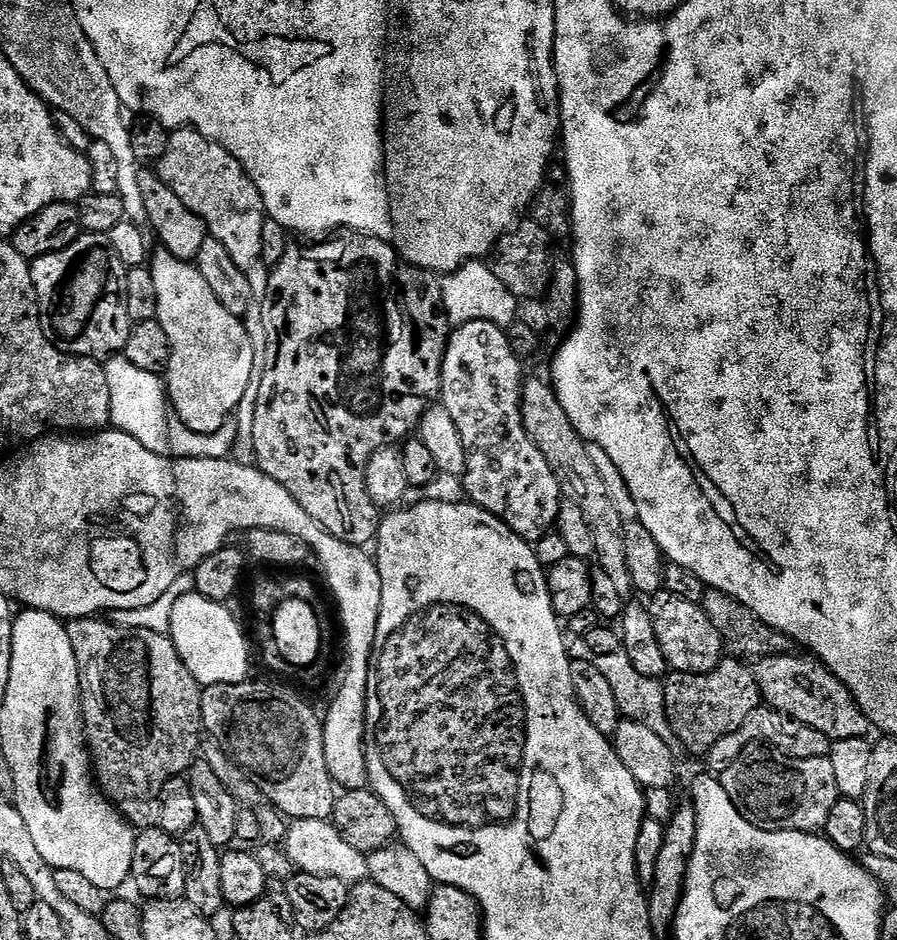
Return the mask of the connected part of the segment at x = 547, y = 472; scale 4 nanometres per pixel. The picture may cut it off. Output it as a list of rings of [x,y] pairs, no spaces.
[[[474,321],[466,322],[465,325],[460,327],[453,327],[448,337],[448,345],[444,347],[439,399],[442,401],[442,407],[450,410],[450,418],[454,418],[454,426],[458,426],[458,434],[462,434],[462,446],[466,446],[466,470],[462,477],[465,497],[471,503],[477,504],[482,510],[494,514],[494,518],[498,518],[506,526],[510,526],[510,530],[514,530],[514,534],[521,536],[527,544],[535,546],[546,533],[555,529],[562,493],[554,470],[550,470],[550,462],[546,462],[546,458],[542,458],[542,450],[538,450],[538,446],[534,446],[534,442],[530,438],[530,434],[526,432],[526,426],[522,422],[522,406],[520,403],[522,402],[526,373],[524,373],[524,368],[520,364],[523,364],[521,357],[514,354],[514,350],[508,341],[507,331],[503,327],[495,325],[494,322]]]

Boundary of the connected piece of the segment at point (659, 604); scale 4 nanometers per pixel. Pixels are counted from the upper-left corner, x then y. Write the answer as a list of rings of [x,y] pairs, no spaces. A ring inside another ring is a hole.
[[[661,590],[655,593],[648,602],[648,612],[657,631],[657,639],[661,645],[671,671],[680,673],[709,673],[724,658],[724,644],[721,635],[715,629],[710,618],[706,617],[699,603],[688,601],[670,591]]]

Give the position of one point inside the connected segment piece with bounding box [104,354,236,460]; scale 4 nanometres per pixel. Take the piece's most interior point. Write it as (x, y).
(139, 404)

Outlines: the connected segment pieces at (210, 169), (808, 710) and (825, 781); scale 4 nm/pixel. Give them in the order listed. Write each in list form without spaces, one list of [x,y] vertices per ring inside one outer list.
[[[181,128],[178,135],[172,135],[164,160],[172,159],[180,160],[178,191],[182,202],[204,220],[210,235],[226,246],[230,258],[234,258],[240,268],[255,269],[264,252],[266,209],[246,169],[221,144],[206,138],[195,128]]]
[[[796,655],[767,656],[755,661],[761,701],[775,712],[785,712],[806,726],[814,726],[814,730],[822,730],[829,741],[867,737],[870,732],[868,719],[847,686],[826,665],[807,655]]]
[[[762,743],[743,752],[718,779],[738,814],[767,832],[823,833],[834,802],[842,798],[827,756],[794,758]]]

